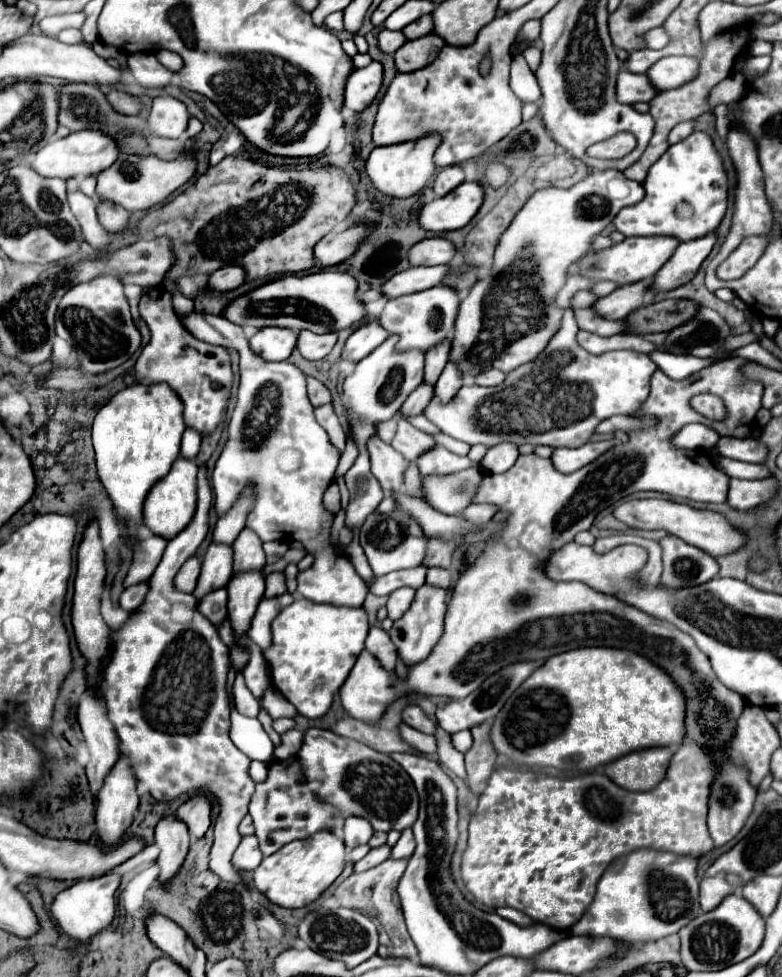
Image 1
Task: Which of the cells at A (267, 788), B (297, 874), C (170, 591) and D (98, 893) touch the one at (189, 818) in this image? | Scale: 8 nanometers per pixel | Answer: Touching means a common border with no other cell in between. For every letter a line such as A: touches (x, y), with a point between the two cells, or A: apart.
A: apart
B: apart
C: touches (202, 794)
D: apart

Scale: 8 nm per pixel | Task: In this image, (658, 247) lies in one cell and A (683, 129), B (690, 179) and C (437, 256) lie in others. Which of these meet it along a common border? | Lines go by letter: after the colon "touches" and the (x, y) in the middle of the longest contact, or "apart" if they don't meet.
A: apart
B: touches (654, 236)
C: apart

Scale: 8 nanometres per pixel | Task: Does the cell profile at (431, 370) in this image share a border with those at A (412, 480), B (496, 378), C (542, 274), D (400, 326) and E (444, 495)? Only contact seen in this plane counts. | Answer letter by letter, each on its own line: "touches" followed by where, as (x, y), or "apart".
A: apart
B: apart
C: touches (450, 348)
D: touches (439, 341)
E: apart

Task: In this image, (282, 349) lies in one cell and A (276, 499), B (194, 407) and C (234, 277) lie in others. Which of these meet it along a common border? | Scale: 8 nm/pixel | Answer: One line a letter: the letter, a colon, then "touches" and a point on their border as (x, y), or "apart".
A: touches (259, 356)
B: apart
C: apart

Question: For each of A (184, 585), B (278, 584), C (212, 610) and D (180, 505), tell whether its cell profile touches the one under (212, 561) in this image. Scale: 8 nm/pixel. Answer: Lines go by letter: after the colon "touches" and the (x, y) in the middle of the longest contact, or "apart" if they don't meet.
A: touches (198, 575)
B: apart
C: touches (211, 591)
D: apart

